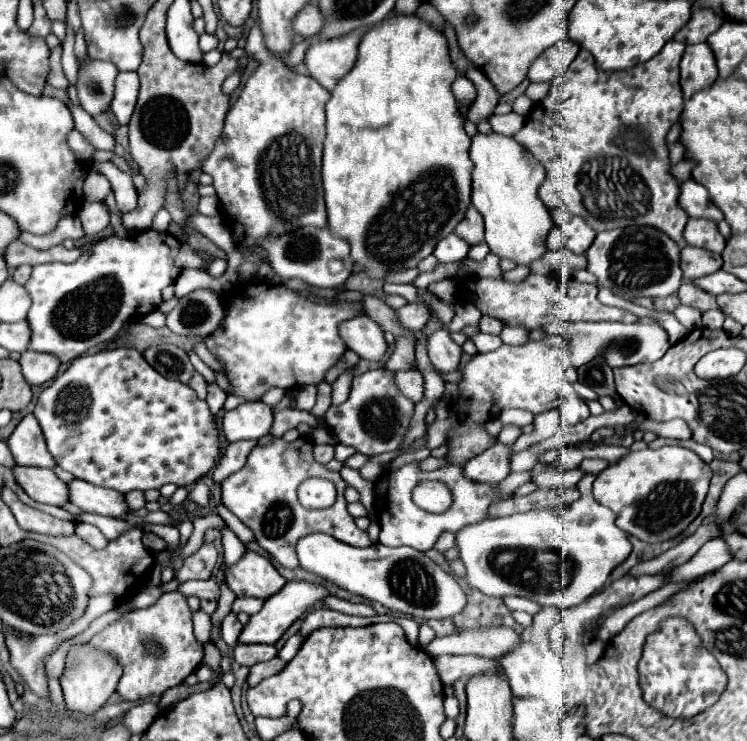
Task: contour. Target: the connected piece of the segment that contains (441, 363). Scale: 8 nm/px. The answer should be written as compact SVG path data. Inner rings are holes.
M438 329L428 337L428 355L440 373L450 373L460 365L462 347L450 339L446 329Z

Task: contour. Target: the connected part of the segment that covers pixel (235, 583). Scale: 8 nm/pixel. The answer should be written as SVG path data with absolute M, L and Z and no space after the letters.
M246 551L238 563L226 567L224 581L236 597L250 595L260 599L268 599L286 585L286 579L274 569L270 559L254 551Z

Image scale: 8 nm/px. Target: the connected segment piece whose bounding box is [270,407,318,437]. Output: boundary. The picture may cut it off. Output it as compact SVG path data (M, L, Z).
M290 407L290 409L278 409L278 411L274 413L274 425L272 425L272 429L270 429L270 435L282 437L288 429L296 427L296 425L302 423L302 421L306 421L306 423L312 425L312 427L318 425L318 419L312 417L310 411L300 411L300 409L294 409L294 407Z

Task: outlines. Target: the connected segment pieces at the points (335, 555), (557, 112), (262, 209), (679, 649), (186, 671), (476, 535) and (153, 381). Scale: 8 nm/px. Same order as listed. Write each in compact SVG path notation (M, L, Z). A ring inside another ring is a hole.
M312 533L300 539L296 551L300 565L306 571L334 583L344 591L376 601L396 613L420 619L448 619L466 607L466 595L458 581L440 569L422 551L412 547L392 549L378 543L370 545L368 549L356 549L352 545L340 543L330 535Z
M668 41L662 51L650 61L636 65L622 73L604 73L594 67L594 57L580 51L566 73L550 83L548 95L536 103L534 111L526 117L524 127L514 139L526 147L536 161L546 169L546 179L538 189L538 197L548 209L566 209L570 215L580 215L594 231L608 231L628 225L650 225L662 229L668 237L684 243L682 229L688 215L676 203L680 195L680 181L670 173L670 157L666 135L682 113L680 91L680 59L684 43Z
M256 21L246 37L246 51L260 61L260 67L246 81L240 99L226 113L224 131L216 139L212 153L204 159L202 171L212 175L216 193L220 197L222 213L230 221L234 241L242 249L254 249L256 241L264 235L280 235L304 225L324 227L328 223L328 213L324 207L324 189L322 189L322 141L326 137L324 129L324 105L330 99L330 93L324 91L308 75L298 75L282 65L278 59L268 55L264 33L260 21Z
M666 619L662 623L662 629L648 637L638 669L644 701L670 717L698 715L700 711L716 703L726 685L726 673L720 669L714 655L702 645L694 627L684 619ZM674 709L688 709L692 711L692 715L676 715L672 713Z
M171 591L163 593L162 597L146 607L136 609L134 613L124 613L118 621L104 627L100 633L96 633L90 641L94 647L114 655L124 665L124 675L118 683L118 693L125 701L141 701L152 695L161 696L166 689L176 687L186 679L190 673L198 669L198 665L204 659L204 647L196 641L192 633L192 611L186 603L186 597L180 592ZM144 639L156 639L160 641L168 653L160 659L150 657L142 641Z
M586 473L580 481L582 497L569 505L560 506L562 501L560 498L556 507L516 511L508 517L484 519L480 523L462 527L456 533L456 545L462 563L468 567L468 583L492 597L520 595L540 605L554 605L558 609L574 607L584 599L592 597L598 589L602 589L612 569L628 557L632 545L626 533L616 527L616 515L594 499L592 483L594 473Z
M132 347L76 357L70 367L40 393L34 417L44 431L52 457L64 471L70 471L76 479L120 493L160 489L166 483L178 487L192 485L214 467L220 455L218 429L206 401L198 399L188 385L162 377Z

